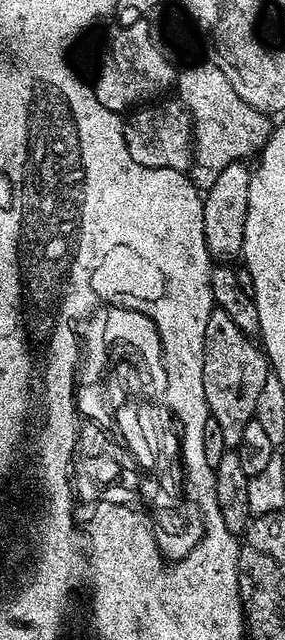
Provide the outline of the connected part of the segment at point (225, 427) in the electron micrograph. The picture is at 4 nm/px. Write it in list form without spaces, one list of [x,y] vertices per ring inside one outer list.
[[[212,315],[208,319],[208,327],[204,327],[204,363],[202,370],[204,371],[204,399],[210,408],[210,416],[216,419],[216,423],[220,423],[220,431],[224,435],[224,443],[227,447],[238,447],[242,444],[242,436],[244,435],[244,427],[248,427],[248,423],[254,420],[254,412],[256,411],[256,399],[260,396],[260,390],[264,387],[263,379],[268,376],[268,369],[265,364],[258,365],[258,357],[260,361],[260,349],[257,344],[251,343],[246,339],[240,341],[218,341],[218,317]]]

